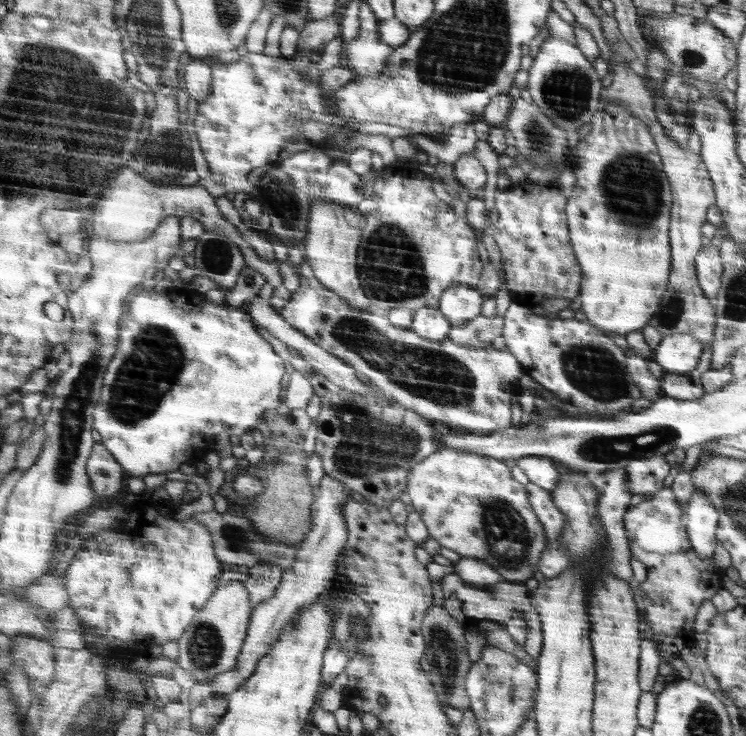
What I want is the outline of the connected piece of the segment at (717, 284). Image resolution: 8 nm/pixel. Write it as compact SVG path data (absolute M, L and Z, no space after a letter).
M710 244L702 246L696 256L697 278L702 290L712 302L721 290L721 277L724 276L724 262L721 251Z

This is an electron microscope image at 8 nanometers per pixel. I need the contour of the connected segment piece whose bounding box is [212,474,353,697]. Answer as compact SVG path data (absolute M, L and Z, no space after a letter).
M328 474L320 479L316 490L318 492L315 494L312 507L312 529L305 536L305 540L298 544L296 561L291 570L286 570L281 575L281 584L276 594L270 600L260 602L254 608L245 647L237 658L234 670L220 674L216 680L212 680L213 696L228 697L234 694L236 689L241 688L242 684L253 676L258 661L269 653L269 647L273 646L273 643L282 636L283 626L287 622L293 622L306 603L312 602L318 595L335 588L336 581L341 574L341 551L345 549L349 541L349 530L343 507L351 500L350 494L353 492L342 481Z

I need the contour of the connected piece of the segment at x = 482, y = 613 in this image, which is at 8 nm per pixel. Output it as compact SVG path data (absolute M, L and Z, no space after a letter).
M448 574L441 582L442 592L444 593L444 609L462 625L467 632L479 632L487 634L490 630L501 630L506 628L506 623L512 618L514 612L521 612L524 615L528 635L526 636L525 650L528 656L536 662L540 657L541 650L544 648L544 632L538 612L532 608L529 590L522 584L501 581L486 588L470 585L458 574Z

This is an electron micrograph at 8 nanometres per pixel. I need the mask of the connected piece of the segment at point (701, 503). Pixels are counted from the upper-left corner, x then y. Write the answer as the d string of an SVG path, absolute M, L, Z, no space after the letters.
M695 490L684 512L684 524L694 552L702 559L712 558L716 550L715 531L718 520L718 512L711 506L709 500Z

